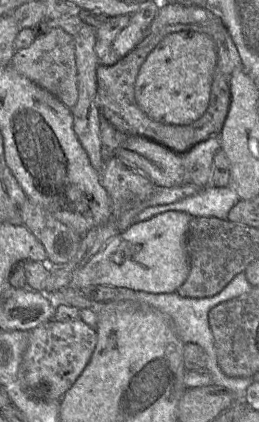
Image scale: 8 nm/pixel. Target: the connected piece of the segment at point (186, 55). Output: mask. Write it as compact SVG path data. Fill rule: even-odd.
M195 31L170 33L157 44L140 67L134 87L135 100L155 121L190 125L208 108L216 68L216 46L209 35Z

